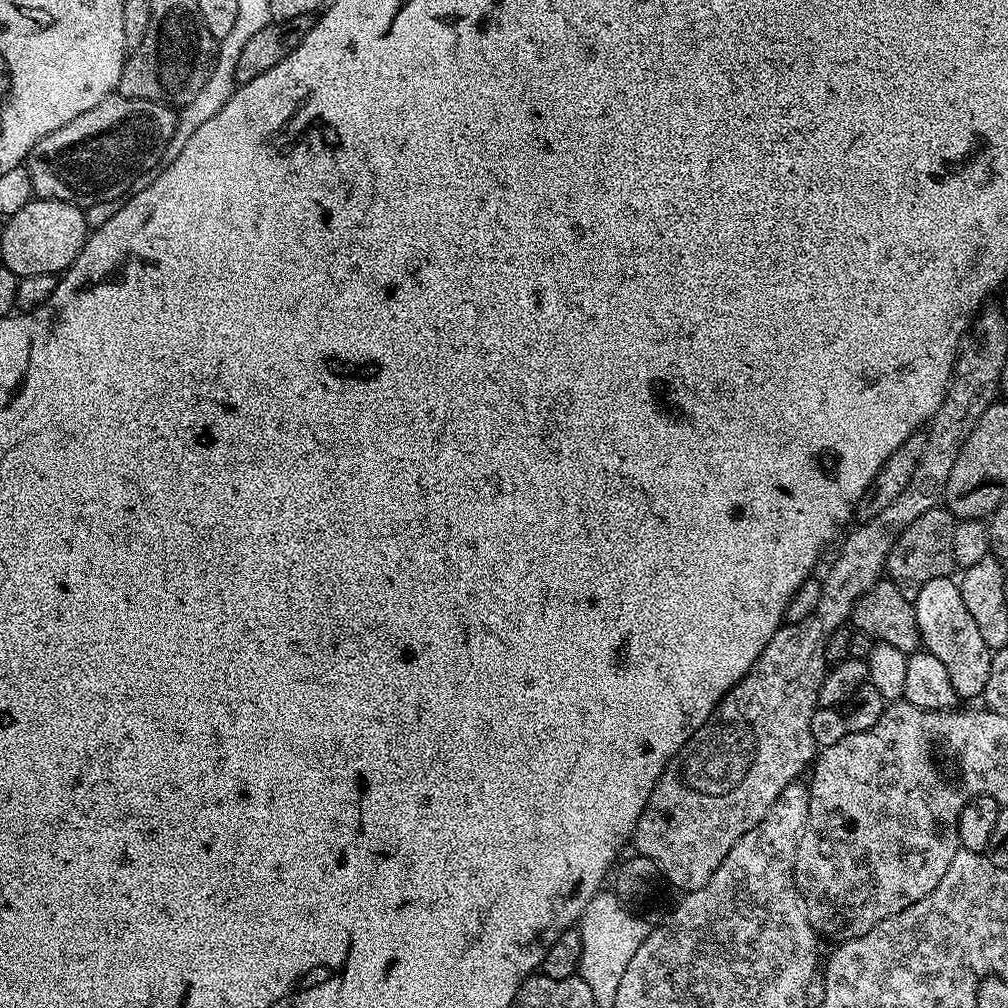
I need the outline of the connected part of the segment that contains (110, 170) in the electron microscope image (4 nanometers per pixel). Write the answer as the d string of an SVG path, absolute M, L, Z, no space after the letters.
M119 94L107 96L102 102L98 102L98 106L94 106L94 110L78 114L74 122L66 122L66 126L54 130L32 147L26 167L33 193L42 200L61 200L83 209L89 208L91 204L119 201L125 195L126 182L152 172L165 159L168 143L176 129L176 117L177 113L167 104L135 100Z

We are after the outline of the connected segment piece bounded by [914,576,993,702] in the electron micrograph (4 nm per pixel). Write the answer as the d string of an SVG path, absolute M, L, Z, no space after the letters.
M952 576L934 578L934 582L926 582L922 590L916 595L916 617L918 630L923 647L942 666L946 666L946 674L950 674L950 682L954 685L957 697L964 702L972 702L975 698L983 697L986 690L986 681L990 679L990 662L993 649L982 642L978 625L966 610L966 602L962 602L960 585Z

